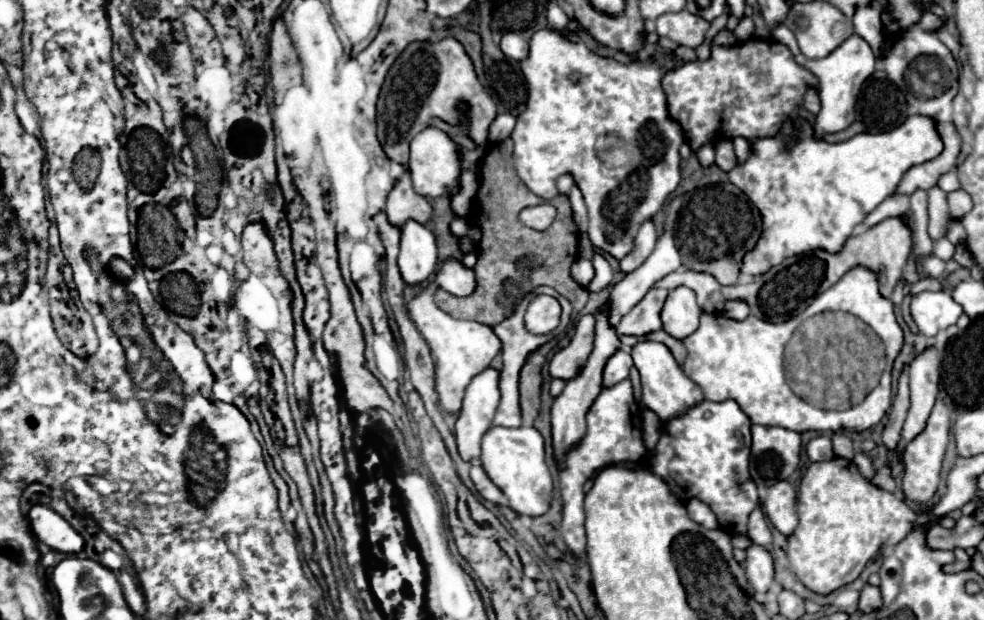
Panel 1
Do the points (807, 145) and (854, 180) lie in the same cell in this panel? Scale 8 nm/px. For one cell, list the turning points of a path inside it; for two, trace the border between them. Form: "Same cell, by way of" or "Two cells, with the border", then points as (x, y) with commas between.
Same cell, by way of (855, 177)

